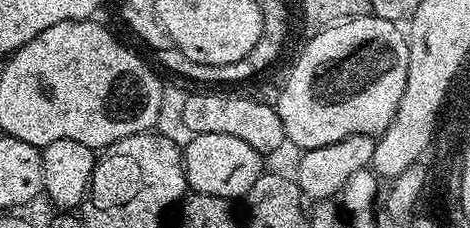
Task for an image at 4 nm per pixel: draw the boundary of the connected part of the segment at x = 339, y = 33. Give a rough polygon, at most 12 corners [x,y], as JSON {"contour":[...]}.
{"contour":[[375,16],[323,27],[276,111],[302,151],[379,136],[408,39]]}

